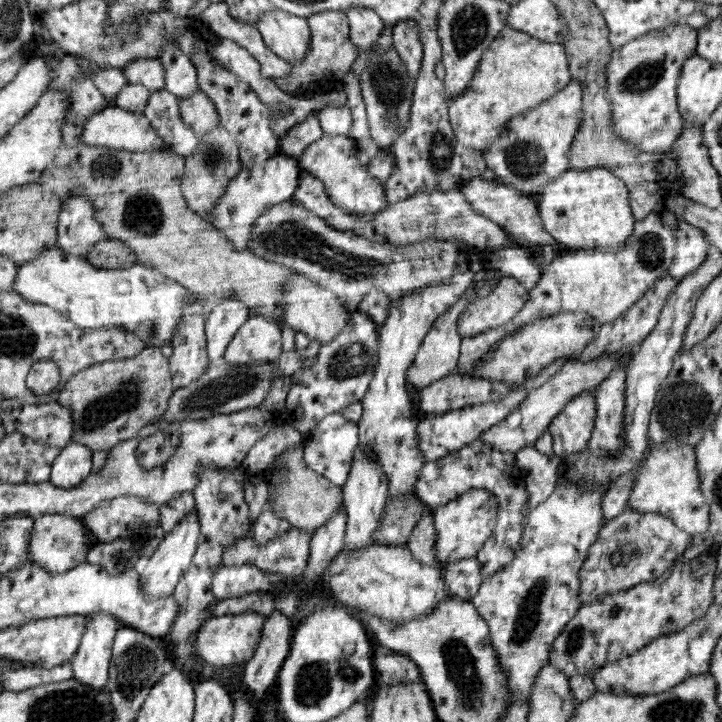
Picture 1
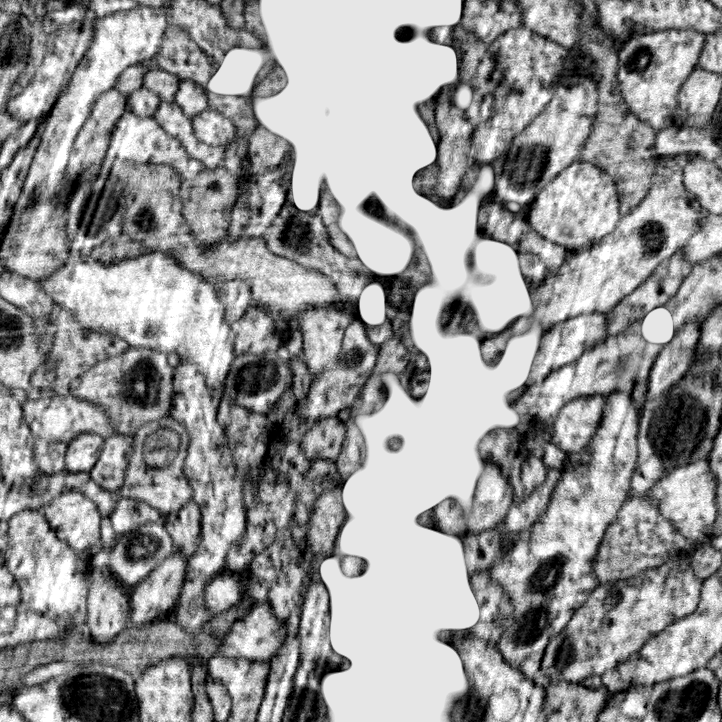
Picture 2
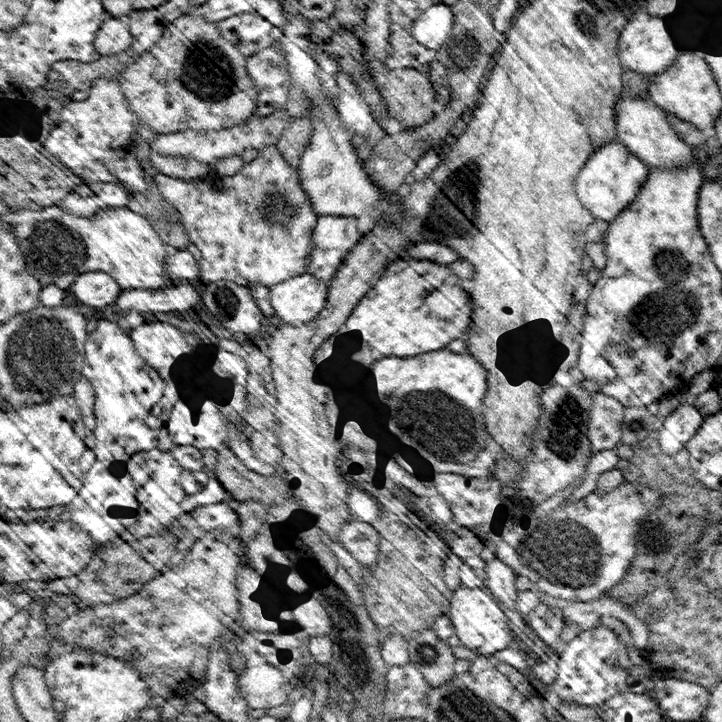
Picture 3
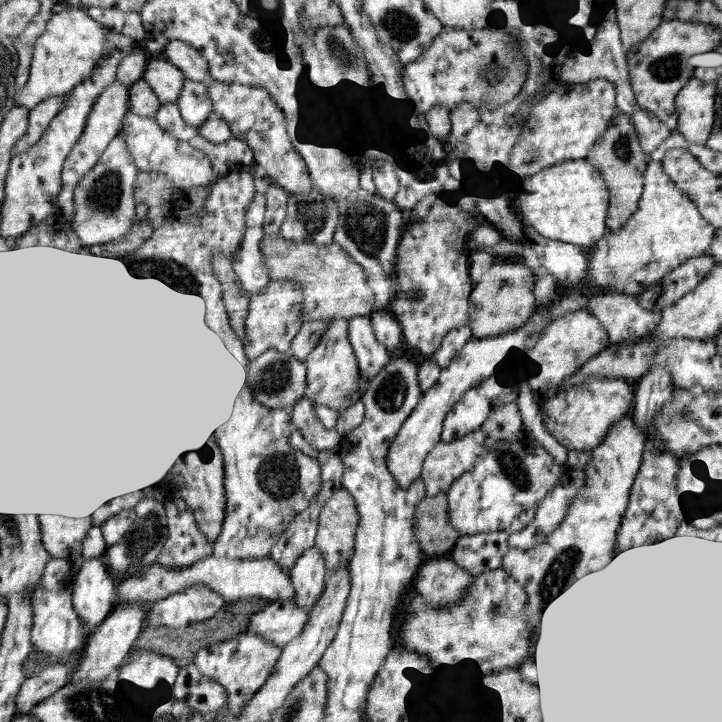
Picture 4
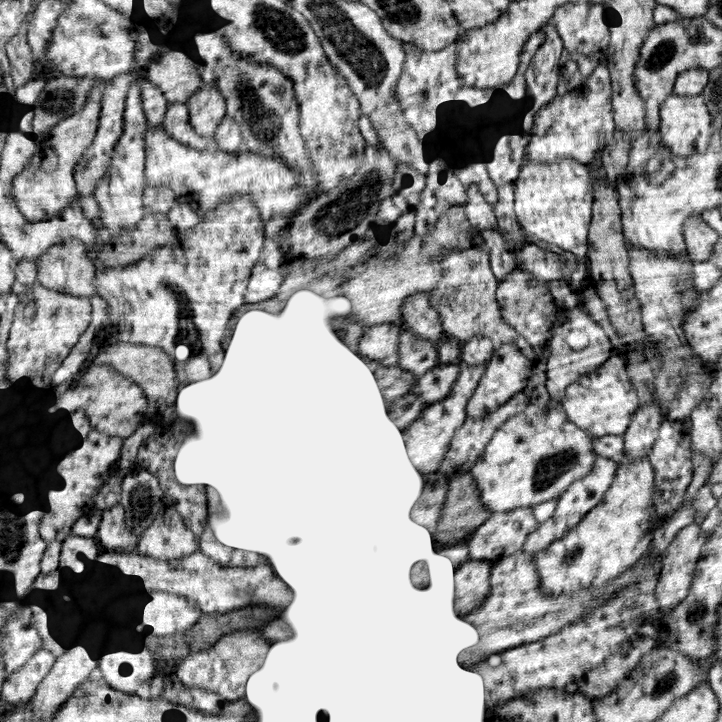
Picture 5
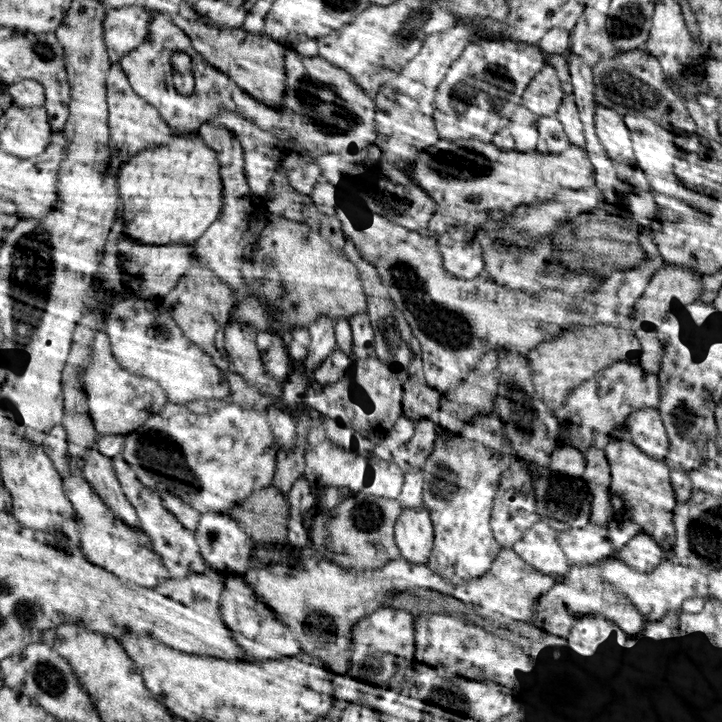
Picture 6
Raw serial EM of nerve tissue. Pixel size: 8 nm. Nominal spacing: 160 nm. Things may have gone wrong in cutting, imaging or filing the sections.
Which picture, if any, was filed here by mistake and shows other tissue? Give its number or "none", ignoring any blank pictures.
3

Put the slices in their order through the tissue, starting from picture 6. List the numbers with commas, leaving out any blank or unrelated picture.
6, 5, 4, 2, 1

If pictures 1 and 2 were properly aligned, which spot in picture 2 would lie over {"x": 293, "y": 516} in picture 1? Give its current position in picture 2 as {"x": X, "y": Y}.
{"x": 293, "y": 521}

